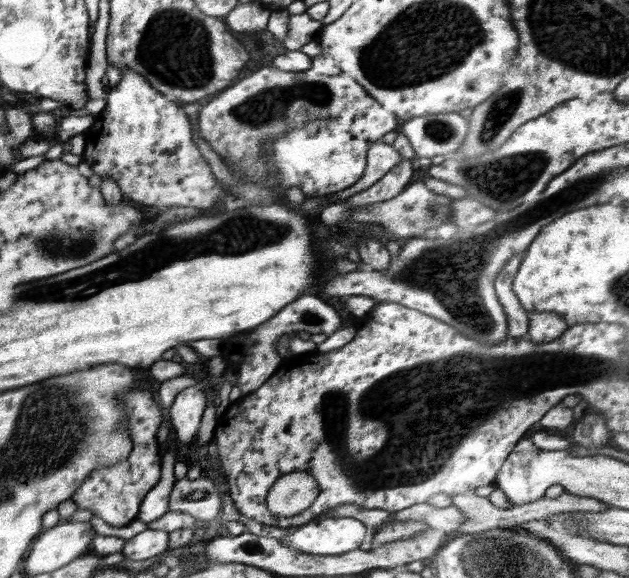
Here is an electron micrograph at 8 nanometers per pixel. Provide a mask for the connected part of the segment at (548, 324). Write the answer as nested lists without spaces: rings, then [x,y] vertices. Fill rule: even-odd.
[[[530,312],[530,323],[527,338],[536,344],[555,341],[562,333],[569,329],[558,313],[555,312]]]

